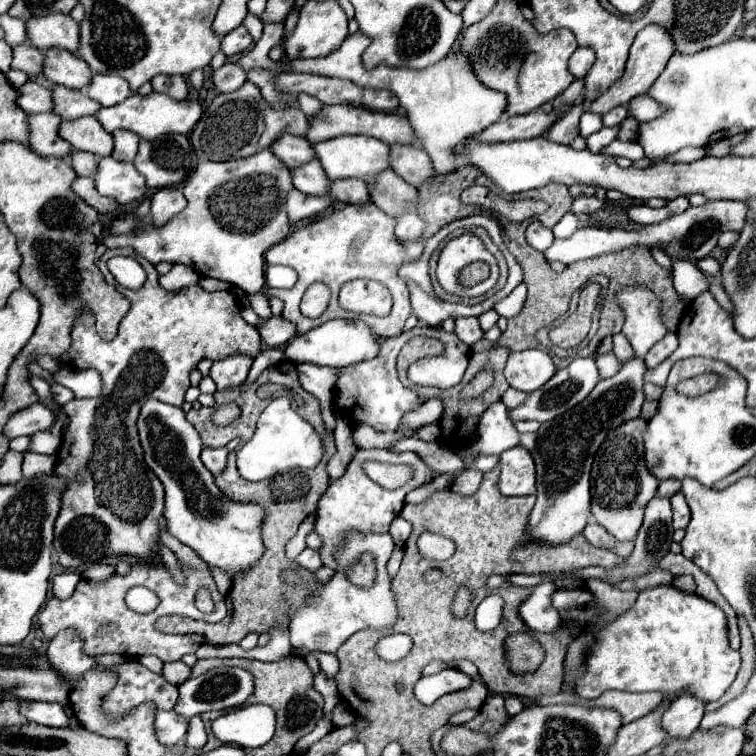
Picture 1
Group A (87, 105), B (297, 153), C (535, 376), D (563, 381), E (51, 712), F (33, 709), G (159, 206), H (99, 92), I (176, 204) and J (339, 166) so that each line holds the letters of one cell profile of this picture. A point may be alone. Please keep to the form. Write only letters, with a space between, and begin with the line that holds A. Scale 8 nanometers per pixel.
A
B
C
D
E F
G I
H
J

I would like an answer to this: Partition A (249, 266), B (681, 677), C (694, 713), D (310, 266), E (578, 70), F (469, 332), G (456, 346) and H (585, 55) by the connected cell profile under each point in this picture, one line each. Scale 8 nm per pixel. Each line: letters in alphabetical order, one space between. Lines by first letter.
A
B
C
D
E H
F
G

